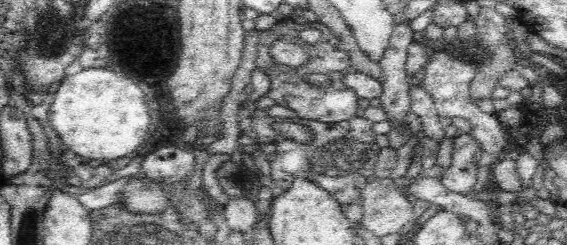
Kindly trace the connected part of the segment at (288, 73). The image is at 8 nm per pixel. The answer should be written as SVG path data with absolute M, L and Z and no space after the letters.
M291 19L285 20L283 26L283 38L303 47L309 60L303 66L296 68L275 62L276 59L273 58L273 72L266 71L272 83L268 96L276 104L283 105L283 108L297 112L297 117L301 119L327 124L338 124L355 119L359 98L344 82L352 72L352 65L347 52L338 50L334 34L324 24L319 25L319 29L323 32L322 40L317 45L308 45L300 38L297 28L293 30L295 24L291 24Z

